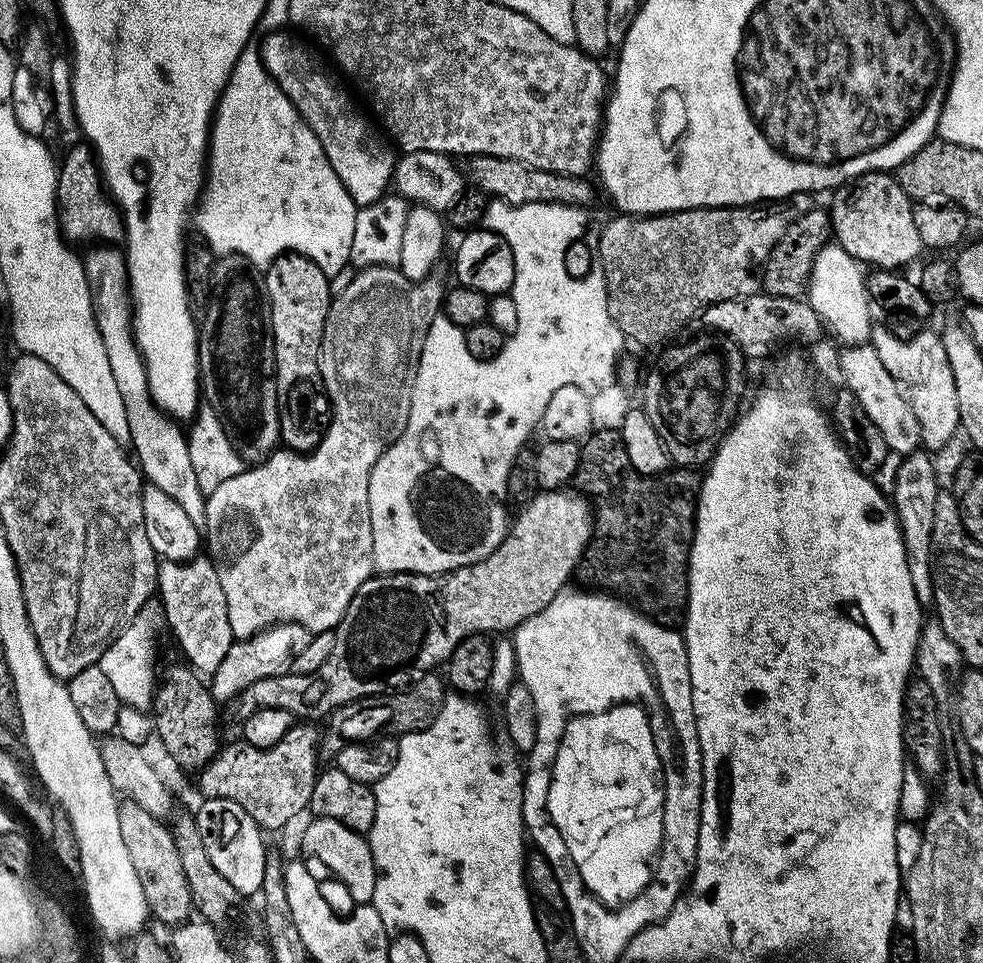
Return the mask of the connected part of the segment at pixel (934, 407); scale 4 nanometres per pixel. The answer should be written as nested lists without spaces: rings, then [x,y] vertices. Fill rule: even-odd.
[[[876,326],[872,330],[870,345],[877,351],[883,365],[886,366],[897,383],[906,389],[906,395],[913,406],[914,415],[918,418],[918,423],[921,426],[921,445],[928,450],[937,450],[944,443],[949,442],[961,425],[954,374],[951,373],[950,362],[947,361],[941,337],[936,332],[934,334],[928,330],[922,330],[914,338],[903,340],[902,338],[894,338],[894,334],[890,334],[888,328]]]

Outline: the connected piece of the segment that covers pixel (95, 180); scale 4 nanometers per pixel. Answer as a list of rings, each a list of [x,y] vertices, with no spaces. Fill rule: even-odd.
[[[79,142],[61,159],[56,174],[56,222],[60,225],[60,235],[65,241],[73,245],[80,244],[87,236],[93,236],[96,242],[116,242],[123,237],[124,221],[115,205],[110,202],[102,187],[101,177],[98,175],[98,165],[90,151],[89,145]]]

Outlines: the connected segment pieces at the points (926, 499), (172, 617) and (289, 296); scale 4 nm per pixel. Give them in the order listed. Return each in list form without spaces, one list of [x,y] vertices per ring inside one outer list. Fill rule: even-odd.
[[[917,450],[905,455],[896,468],[896,477],[892,480],[890,499],[896,509],[896,518],[900,521],[900,533],[906,550],[906,566],[910,570],[910,582],[916,591],[918,602],[922,606],[933,603],[932,598],[932,535],[934,534],[934,502],[942,490],[935,478],[932,465],[933,457],[927,451]]]
[[[197,554],[193,560],[183,562],[165,560],[156,569],[156,586],[163,619],[164,616],[168,619],[168,628],[184,651],[183,659],[200,674],[211,674],[218,670],[222,658],[226,658],[226,650],[230,650],[234,643],[234,637],[230,630],[230,618],[226,618],[226,597],[222,595],[222,582],[218,582],[218,570],[214,570],[211,559],[207,555]]]
[[[285,252],[268,265],[262,283],[272,308],[280,438],[283,447],[307,454],[320,445],[330,419],[328,392],[320,373],[320,343],[334,288],[328,285],[330,278],[313,260],[296,252]]]

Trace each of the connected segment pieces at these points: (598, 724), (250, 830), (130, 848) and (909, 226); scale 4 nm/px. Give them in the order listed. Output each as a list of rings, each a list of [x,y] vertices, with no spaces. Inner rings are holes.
[[[639,703],[616,704],[613,708],[585,716],[574,716],[569,720],[562,734],[562,742],[558,746],[558,754],[554,758],[550,794],[548,795],[548,813],[554,826],[558,826],[562,834],[562,842],[566,842],[566,850],[570,850],[570,858],[574,858],[574,866],[578,870],[581,882],[592,895],[598,897],[604,904],[619,906],[630,902],[638,894],[642,894],[644,887],[652,880],[656,858],[660,855],[660,843],[664,837],[664,782],[658,750],[654,746],[654,734],[648,721],[648,712]]]
[[[209,799],[204,802],[200,809],[194,812],[196,825],[202,834],[202,842],[206,846],[206,851],[210,854],[210,862],[214,862],[214,870],[234,886],[241,896],[251,898],[257,895],[262,886],[264,877],[264,858],[266,849],[264,849],[264,840],[262,829],[256,825],[254,818],[229,800]]]
[[[125,799],[120,805],[118,827],[122,830],[122,843],[130,854],[130,862],[134,862],[138,882],[142,882],[149,913],[164,924],[177,926],[185,923],[193,915],[194,909],[186,873],[182,871],[182,861],[178,858],[178,846],[174,846],[171,827],[163,824],[161,819],[137,804],[135,799]]]
[[[868,172],[840,185],[831,196],[828,211],[833,237],[855,260],[876,268],[896,270],[923,255],[924,247],[915,228],[914,202],[891,173]]]

